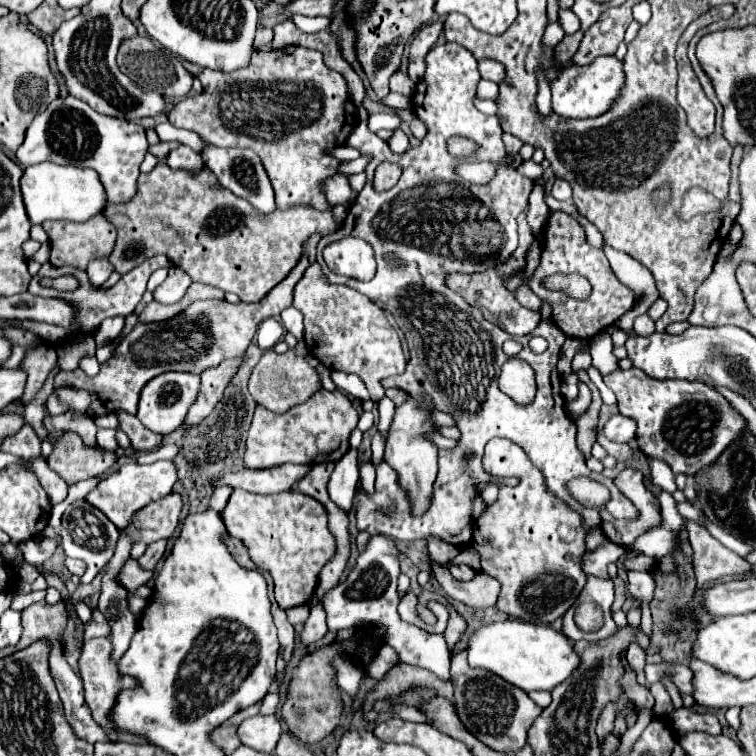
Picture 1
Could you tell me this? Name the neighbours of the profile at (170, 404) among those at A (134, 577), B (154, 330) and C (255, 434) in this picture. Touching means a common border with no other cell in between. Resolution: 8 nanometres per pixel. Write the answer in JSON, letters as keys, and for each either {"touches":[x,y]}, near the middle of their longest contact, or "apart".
{"A":"apart","B":{"touches":[160,375]},"C":"apart"}

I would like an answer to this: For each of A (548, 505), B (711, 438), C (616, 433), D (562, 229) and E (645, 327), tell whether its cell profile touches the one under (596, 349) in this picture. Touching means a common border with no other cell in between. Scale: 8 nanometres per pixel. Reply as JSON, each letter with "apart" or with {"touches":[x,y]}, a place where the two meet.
{"A":"apart","B":{"touches":[611,372]},"C":"apart","D":{"touches":[597,334]},"E":"apart"}

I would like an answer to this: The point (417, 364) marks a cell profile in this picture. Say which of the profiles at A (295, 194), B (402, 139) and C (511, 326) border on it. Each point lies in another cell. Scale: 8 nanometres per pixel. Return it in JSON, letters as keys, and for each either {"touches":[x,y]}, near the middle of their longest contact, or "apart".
{"A":{"touches":[351,132]},"B":{"touches":[393,151]},"C":{"touches":[480,271]}}

